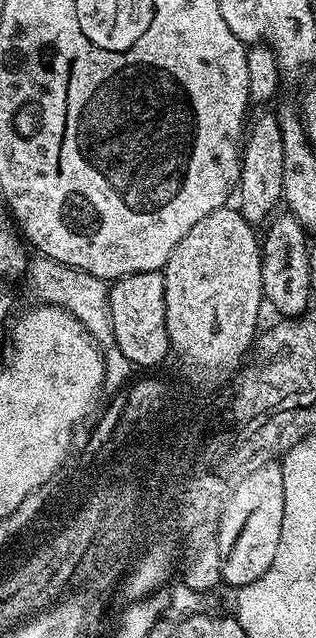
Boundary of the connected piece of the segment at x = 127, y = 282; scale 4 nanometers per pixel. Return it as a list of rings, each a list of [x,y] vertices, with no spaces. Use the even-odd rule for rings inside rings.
[[[161,271],[127,274],[124,278],[115,279],[108,291],[108,299],[110,300],[110,320],[114,320],[114,336],[118,336],[118,348],[122,348],[122,352],[130,359],[133,367],[156,366],[164,357],[169,357],[170,347],[166,332],[166,288]]]

